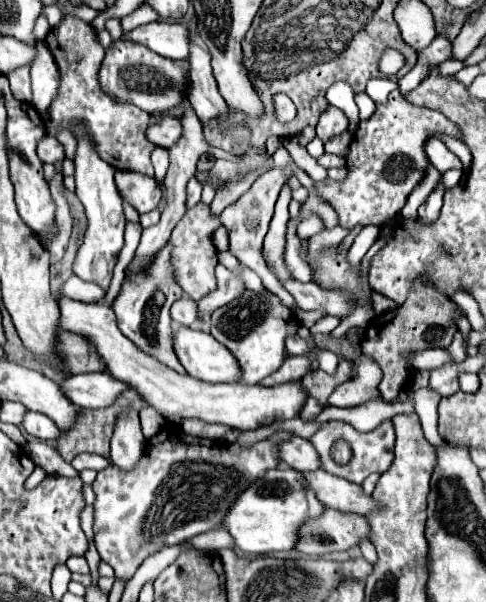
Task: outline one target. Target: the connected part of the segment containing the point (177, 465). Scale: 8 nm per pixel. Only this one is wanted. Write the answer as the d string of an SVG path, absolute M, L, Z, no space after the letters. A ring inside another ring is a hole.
M173 426L163 428L157 436L149 440L149 448L145 456L131 472L117 470L113 464L97 472L97 478L93 482L93 492L95 492L93 532L95 532L95 546L101 554L101 560L115 570L115 578L129 580L139 568L139 564L147 556L161 550L163 546L173 546L191 536L217 528L221 524L219 520L223 520L223 516L235 502L237 494L243 492L253 480L263 476L269 468L277 466L279 456L275 448L281 440L287 438L291 436L281 432L251 448L239 448L237 444L221 444L207 438L187 436L181 428L173 428Z

